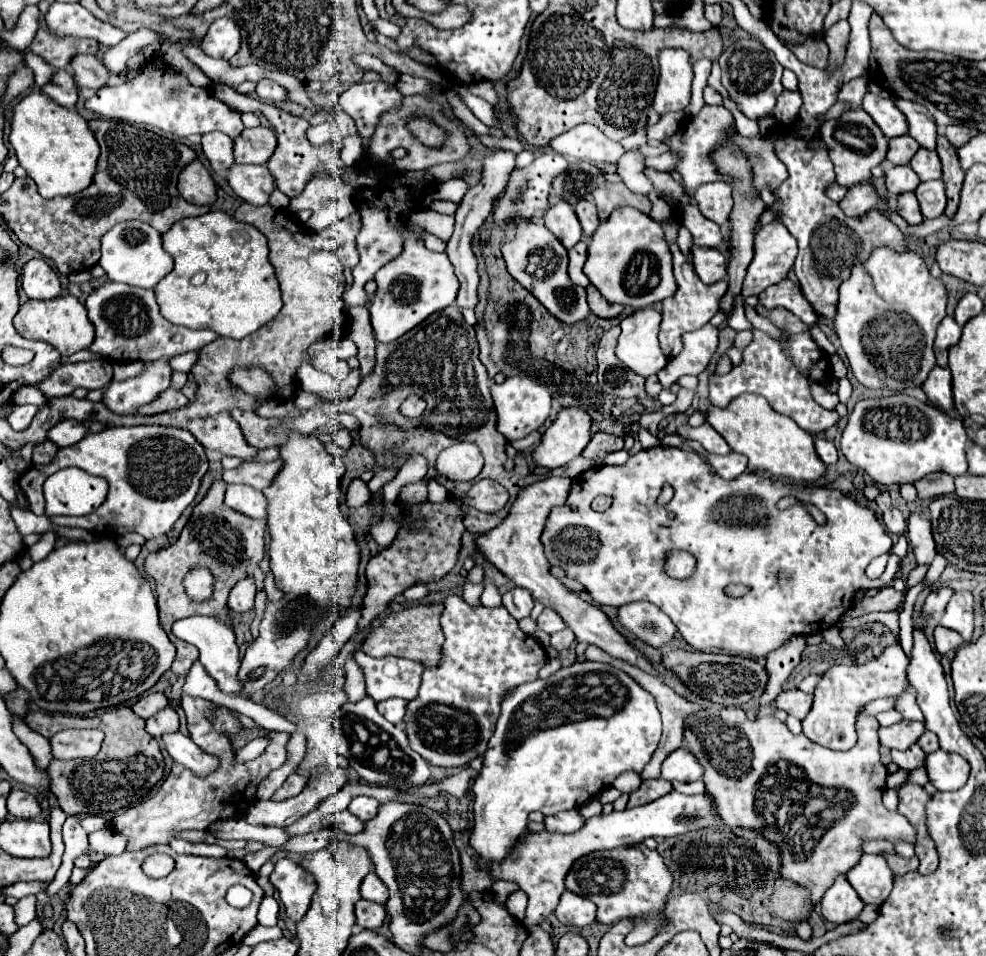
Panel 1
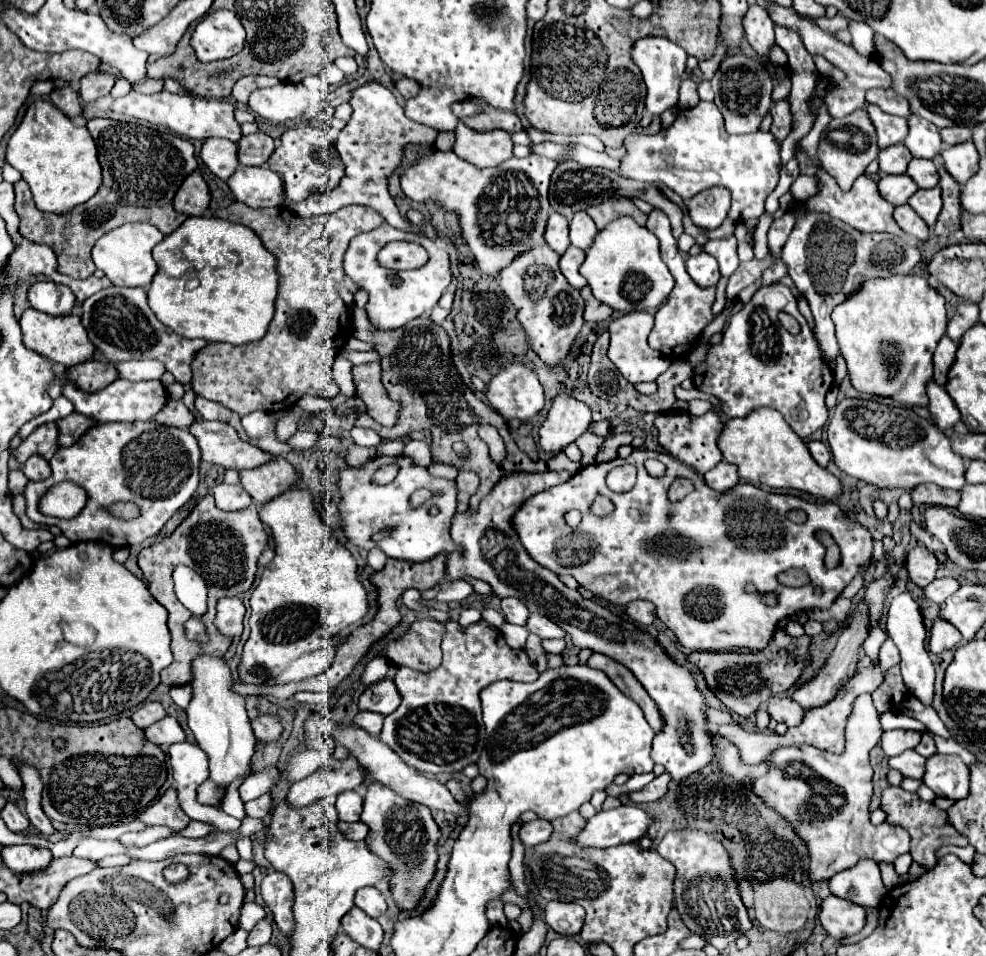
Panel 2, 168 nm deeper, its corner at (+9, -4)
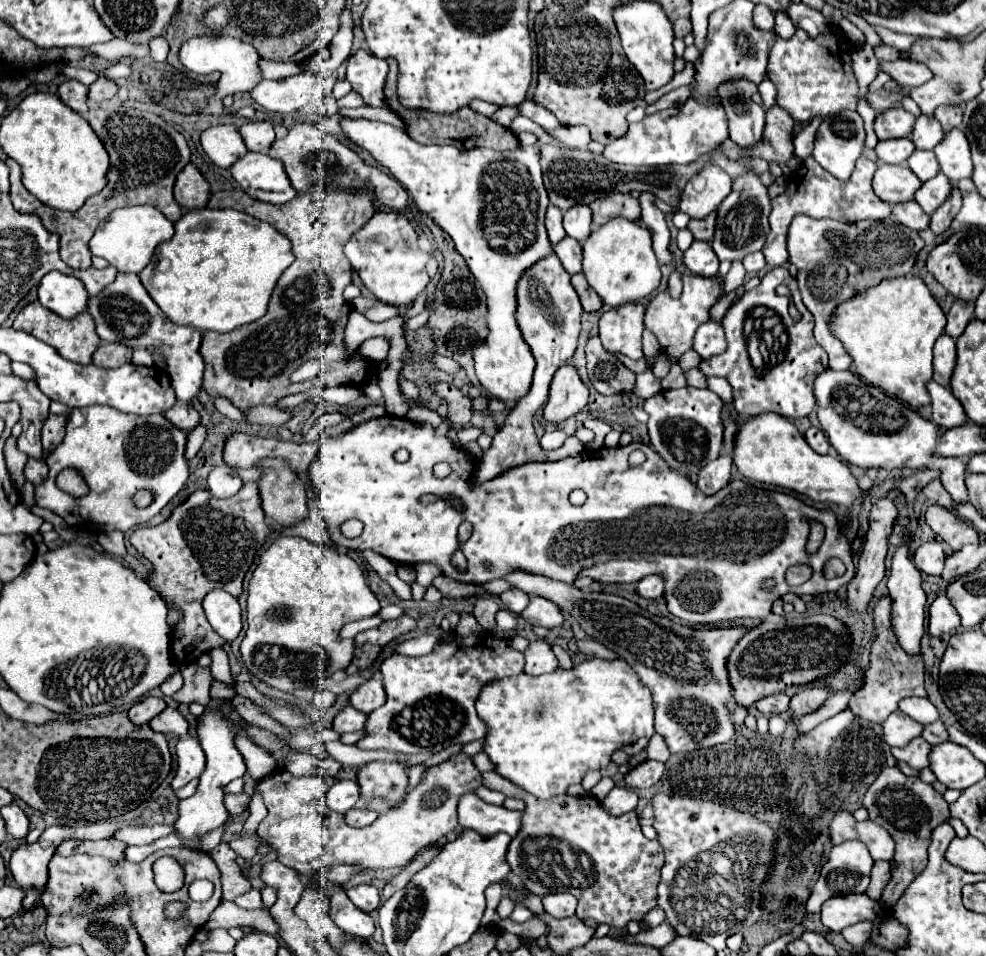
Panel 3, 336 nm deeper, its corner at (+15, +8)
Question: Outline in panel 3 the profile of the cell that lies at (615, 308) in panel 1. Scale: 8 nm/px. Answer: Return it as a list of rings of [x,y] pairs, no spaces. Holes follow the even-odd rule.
[[[574,274],[572,276],[572,286],[578,292],[580,302],[582,302],[582,306],[584,306],[586,312],[598,312],[602,308],[600,296],[590,288],[590,284],[584,278],[584,274]]]

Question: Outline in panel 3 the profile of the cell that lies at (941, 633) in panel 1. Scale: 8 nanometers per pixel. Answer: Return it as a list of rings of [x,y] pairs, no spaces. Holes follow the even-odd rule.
[[[940,594],[932,606],[930,606],[930,618],[928,618],[928,632],[932,636],[942,636],[952,632],[954,628],[958,628],[958,612],[956,608],[950,604],[946,594]]]

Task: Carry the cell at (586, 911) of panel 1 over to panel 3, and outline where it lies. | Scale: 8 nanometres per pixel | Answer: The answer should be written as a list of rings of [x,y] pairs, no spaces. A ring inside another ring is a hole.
[[[546,894],[542,896],[542,904],[554,918],[568,918],[576,912],[576,898],[572,894]]]

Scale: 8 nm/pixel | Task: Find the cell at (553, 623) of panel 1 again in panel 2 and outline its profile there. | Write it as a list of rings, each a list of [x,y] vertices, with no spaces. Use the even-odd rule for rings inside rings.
[[[530,614],[526,628],[538,634],[540,638],[564,638],[566,636],[566,632],[544,614]]]

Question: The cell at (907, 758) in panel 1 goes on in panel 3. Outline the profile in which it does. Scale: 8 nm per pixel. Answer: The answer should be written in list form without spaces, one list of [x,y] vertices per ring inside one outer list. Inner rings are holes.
[[[914,738],[910,744],[906,744],[904,748],[892,748],[892,754],[898,762],[906,762],[908,766],[922,770],[926,768],[928,762],[928,754],[930,754],[932,746],[928,742],[924,742],[922,738]]]

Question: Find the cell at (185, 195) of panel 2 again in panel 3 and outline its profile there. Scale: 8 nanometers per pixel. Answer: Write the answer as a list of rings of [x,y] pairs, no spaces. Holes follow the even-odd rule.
[[[188,164],[176,178],[174,198],[184,210],[206,208],[210,198],[210,186],[194,164]]]

